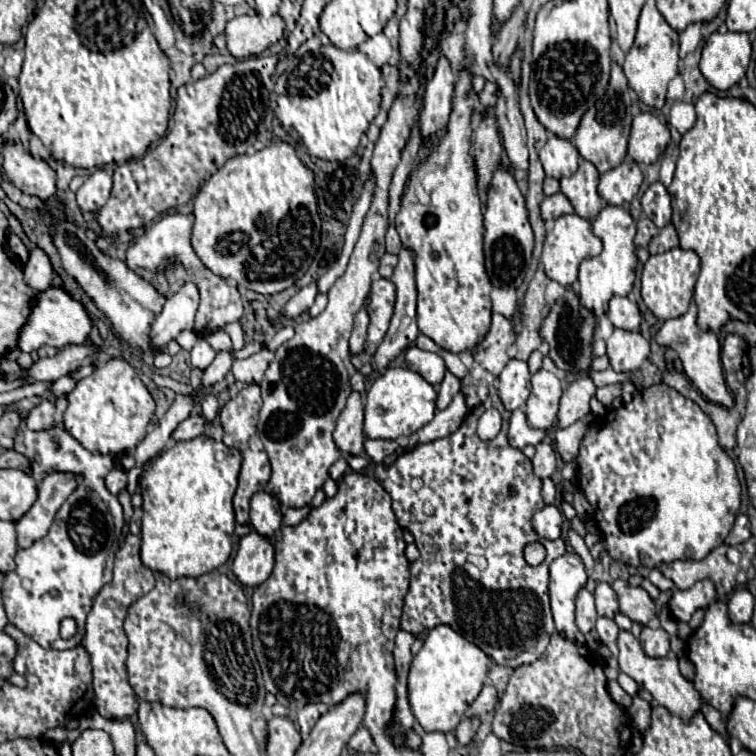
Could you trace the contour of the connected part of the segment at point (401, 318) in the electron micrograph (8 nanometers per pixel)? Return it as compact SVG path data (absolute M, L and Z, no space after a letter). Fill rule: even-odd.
M401 249L399 253L399 263L395 267L395 273L391 277L391 281L397 287L397 301L395 301L395 311L391 317L391 325L389 331L385 335L385 339L381 341L377 353L371 357L371 367L373 371L383 371L385 367L389 367L391 361L395 361L395 357L405 351L409 345L415 343L419 329L417 329L417 321L415 321L415 301L417 301L417 289L415 289L415 277L413 277L413 255L409 249Z

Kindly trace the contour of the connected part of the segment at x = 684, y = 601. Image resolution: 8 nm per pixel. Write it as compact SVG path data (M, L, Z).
M701 579L687 591L677 589L669 601L669 609L677 621L689 621L697 609L705 609L715 599L717 599L717 591L713 581Z

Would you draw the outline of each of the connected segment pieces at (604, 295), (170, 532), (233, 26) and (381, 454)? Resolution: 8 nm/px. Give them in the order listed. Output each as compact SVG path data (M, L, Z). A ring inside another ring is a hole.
M605 205L597 219L593 221L593 233L603 241L601 255L593 259L585 259L579 267L579 295L587 309L595 311L597 315L607 311L607 303L613 295L627 295L635 283L635 267L637 267L637 255L635 255L635 233L637 223L629 209L621 205Z
M199 435L161 451L139 479L143 495L141 561L171 579L199 577L221 567L231 555L235 515L231 499L237 489L241 453L223 441Z
M243 15L231 19L225 27L225 35L227 35L227 49L237 59L259 55L271 45L267 29L261 25L259 15Z
M365 439L365 451L375 463L383 463L383 459L398 448L399 445L395 440Z

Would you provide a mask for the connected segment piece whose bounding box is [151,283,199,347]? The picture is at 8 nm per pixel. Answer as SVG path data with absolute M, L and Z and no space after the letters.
M185 283L173 297L167 299L161 315L151 325L151 339L157 347L165 347L169 341L185 329L195 331L195 315L199 307L199 291L193 283Z

